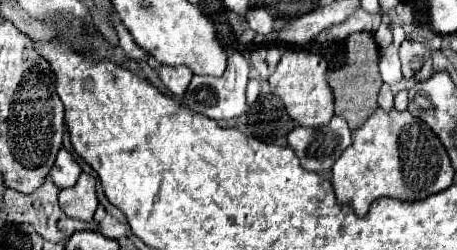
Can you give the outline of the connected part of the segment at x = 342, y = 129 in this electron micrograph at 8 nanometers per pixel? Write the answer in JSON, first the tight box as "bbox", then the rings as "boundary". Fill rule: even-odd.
{"bbox":[288,115,352,173],"boundary":[[[338,115],[324,127],[294,127],[288,135],[288,145],[296,151],[300,165],[314,173],[330,171],[350,143],[352,131]]]}

